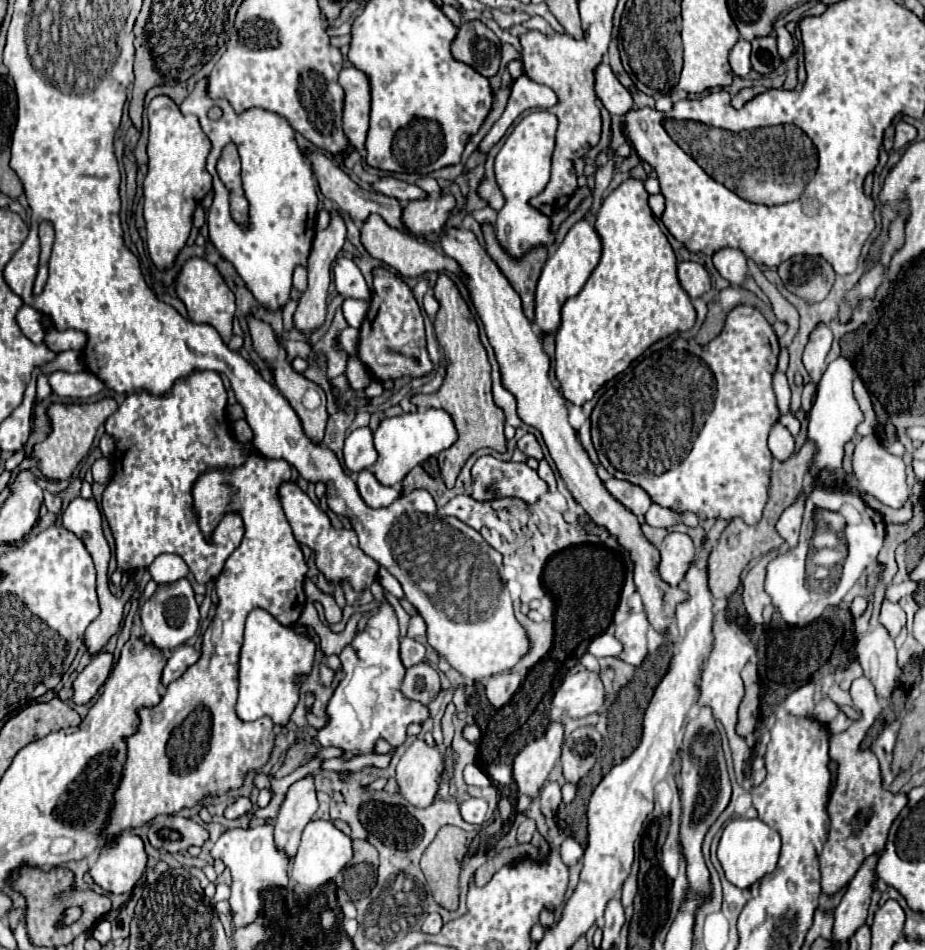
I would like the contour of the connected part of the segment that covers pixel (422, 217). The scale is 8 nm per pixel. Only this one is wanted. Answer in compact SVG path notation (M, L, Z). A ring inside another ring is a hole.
M449 193L409 201L403 209L403 221L405 221L407 229L415 237L421 239L421 237L427 237L427 235L439 231L451 217L455 205L457 205L455 197Z

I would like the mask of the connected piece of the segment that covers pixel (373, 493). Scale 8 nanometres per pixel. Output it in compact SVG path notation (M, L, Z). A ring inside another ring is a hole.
M363 469L361 473L357 473L357 487L363 501L369 507L391 505L401 495L401 485L393 485L393 487L381 485L369 469Z

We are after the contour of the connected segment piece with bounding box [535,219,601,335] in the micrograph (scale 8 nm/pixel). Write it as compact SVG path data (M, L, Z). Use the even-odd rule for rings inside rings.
M581 219L575 223L569 233L565 235L563 243L557 247L555 255L551 255L541 271L539 283L537 283L537 295L535 295L535 321L541 331L541 335L555 335L561 327L561 307L563 303L577 295L593 269L597 267L601 257L601 239L593 225L587 219Z

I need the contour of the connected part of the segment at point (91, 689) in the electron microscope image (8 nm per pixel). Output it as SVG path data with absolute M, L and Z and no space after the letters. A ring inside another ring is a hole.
M99 653L95 655L95 659L77 675L75 683L73 683L73 689L75 689L75 695L73 695L73 701L77 705L83 705L87 703L99 689L101 685L107 681L109 673L111 673L111 661L113 661L113 655L111 653Z

